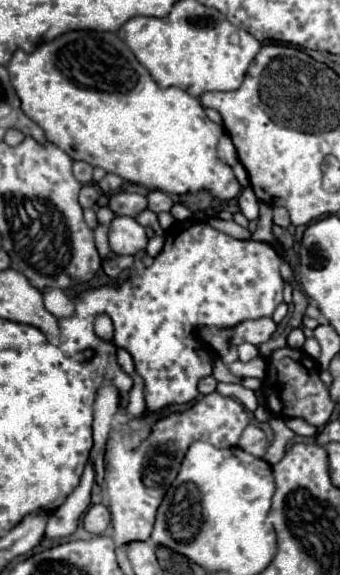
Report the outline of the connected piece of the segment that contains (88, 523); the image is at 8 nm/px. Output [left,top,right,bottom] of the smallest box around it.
[81,504,111,534]

